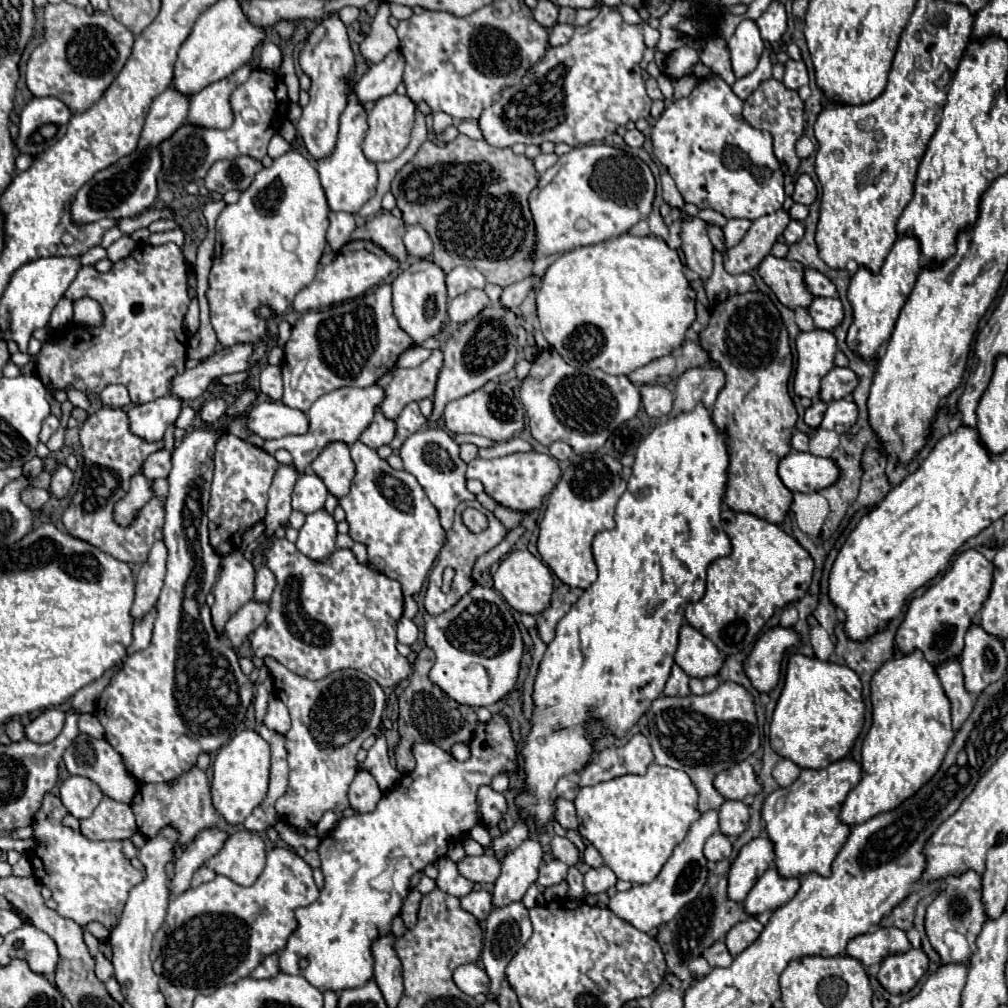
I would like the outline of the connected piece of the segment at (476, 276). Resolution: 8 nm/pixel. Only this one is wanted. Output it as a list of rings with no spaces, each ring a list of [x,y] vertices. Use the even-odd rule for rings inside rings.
[[[460,265],[460,267],[454,267],[446,275],[446,289],[448,289],[448,297],[450,299],[466,293],[472,287],[484,287],[484,285],[486,285],[484,275],[478,269],[474,269],[474,267]]]

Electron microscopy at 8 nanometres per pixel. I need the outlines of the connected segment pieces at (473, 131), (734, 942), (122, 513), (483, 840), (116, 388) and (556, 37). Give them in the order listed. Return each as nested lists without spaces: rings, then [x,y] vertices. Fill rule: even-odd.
[[[472,119],[472,121],[460,121],[456,127],[458,127],[460,133],[464,133],[464,135],[468,135],[468,137],[472,137],[472,139],[482,139],[482,133],[480,133],[478,123],[476,123],[474,119]]]
[[[746,919],[738,925],[734,925],[726,937],[726,947],[728,947],[730,955],[736,957],[738,953],[742,953],[752,941],[756,941],[760,931],[762,931],[762,923],[758,919]]]
[[[138,471],[134,475],[134,479],[130,479],[130,489],[126,491],[126,495],[122,499],[118,499],[118,503],[114,505],[114,521],[122,527],[128,527],[130,523],[134,523],[140,509],[152,497],[154,497],[152,479],[148,479],[142,471]]]
[[[482,824],[475,826],[469,833],[470,837],[480,843],[484,848],[492,848],[492,837],[489,835],[487,828]]]
[[[108,385],[102,393],[100,393],[100,399],[106,407],[128,407],[130,405],[130,397],[128,397],[128,391],[126,387],[122,385]]]
[[[554,25],[554,27],[550,29],[550,39],[548,39],[548,43],[550,43],[552,47],[564,45],[564,43],[570,41],[572,33],[574,33],[574,27],[572,27],[572,25]]]

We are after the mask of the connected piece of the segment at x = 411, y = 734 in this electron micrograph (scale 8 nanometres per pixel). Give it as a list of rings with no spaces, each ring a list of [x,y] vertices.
[[[424,647],[416,661],[414,661],[414,673],[410,675],[410,683],[404,689],[404,693],[398,697],[400,703],[400,717],[398,717],[398,731],[400,731],[400,745],[396,749],[396,763],[398,771],[410,773],[414,769],[414,757],[412,757],[412,745],[414,743],[436,743],[440,749],[448,751],[452,749],[454,743],[470,743],[478,717],[472,707],[460,705],[454,699],[450,699],[438,685],[434,685],[428,679],[428,671],[434,665],[434,653],[430,647]]]

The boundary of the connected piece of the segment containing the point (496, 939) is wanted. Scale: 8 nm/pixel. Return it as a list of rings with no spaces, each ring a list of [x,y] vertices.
[[[510,903],[506,907],[494,909],[486,919],[486,937],[484,937],[484,949],[482,949],[482,963],[490,977],[490,991],[488,999],[496,999],[500,995],[500,983],[504,981],[504,969],[510,963],[510,959],[518,953],[518,949],[530,939],[532,925],[528,917],[528,909],[522,903]]]

